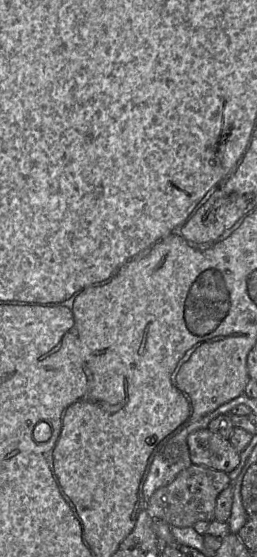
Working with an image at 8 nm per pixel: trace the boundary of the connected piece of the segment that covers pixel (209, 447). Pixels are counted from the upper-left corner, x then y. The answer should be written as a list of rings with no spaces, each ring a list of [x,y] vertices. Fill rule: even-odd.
[[[208,428],[190,433],[187,436],[187,444],[193,464],[228,474],[240,463],[240,453],[235,450],[230,440]]]

